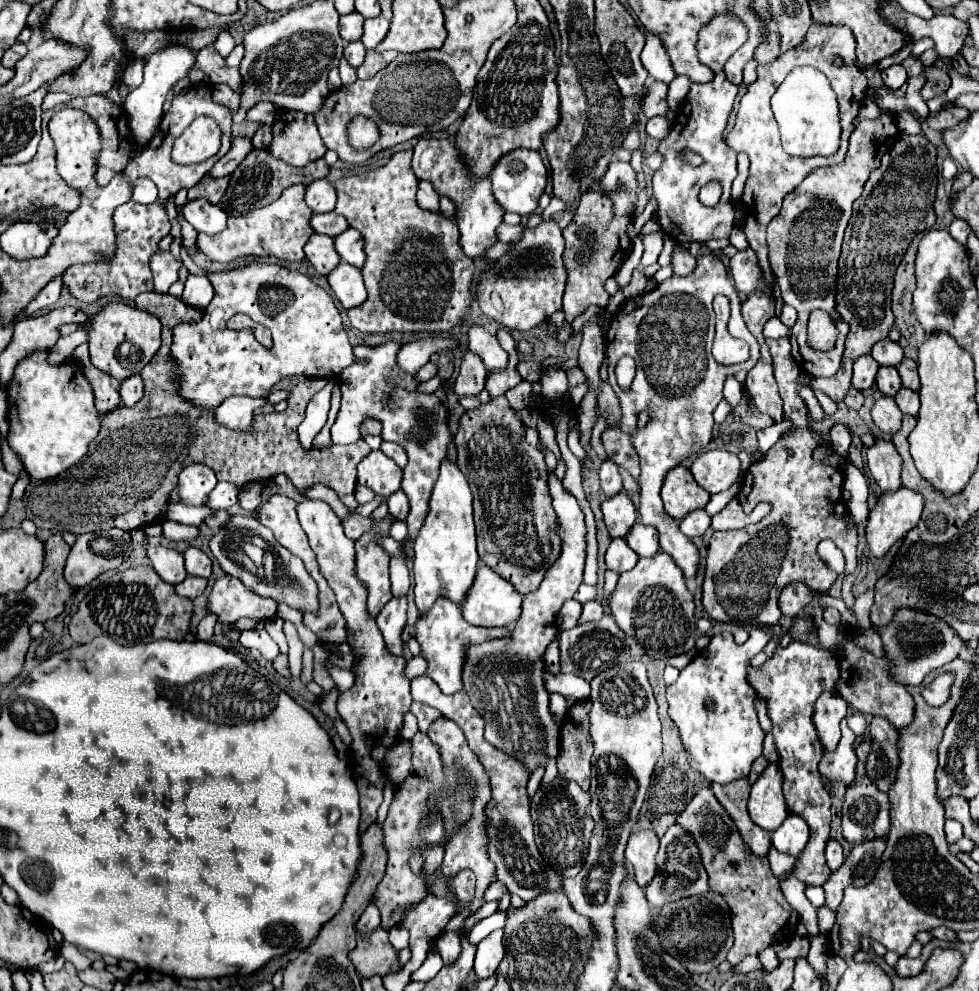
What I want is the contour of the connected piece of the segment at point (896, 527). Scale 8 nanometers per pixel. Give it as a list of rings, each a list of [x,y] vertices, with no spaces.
[[[908,488],[884,492],[866,520],[866,540],[872,556],[884,558],[884,554],[918,524],[922,506],[922,496]]]

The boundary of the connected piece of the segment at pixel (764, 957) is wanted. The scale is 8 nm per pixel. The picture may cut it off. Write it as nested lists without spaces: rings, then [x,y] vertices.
[[[770,946],[770,948],[766,948],[762,954],[758,954],[760,956],[760,960],[762,960],[762,964],[764,964],[764,970],[766,972],[770,972],[770,970],[774,970],[776,966],[778,966],[778,958],[776,958],[776,950]]]

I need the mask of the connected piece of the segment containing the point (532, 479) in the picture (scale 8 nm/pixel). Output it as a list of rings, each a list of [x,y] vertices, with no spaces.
[[[506,396],[492,398],[488,404],[482,404],[476,410],[468,410],[460,418],[460,428],[454,436],[454,444],[458,450],[458,468],[466,476],[474,496],[474,522],[480,560],[504,580],[512,582],[520,594],[534,592],[538,588],[538,578],[544,578],[544,570],[552,566],[552,562],[560,554],[556,514],[548,492],[548,472],[542,452],[526,442],[526,428],[518,414],[510,408]]]

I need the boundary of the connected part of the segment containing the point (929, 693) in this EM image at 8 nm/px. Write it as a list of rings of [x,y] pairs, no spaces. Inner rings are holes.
[[[950,672],[940,674],[926,690],[924,690],[924,698],[932,704],[932,706],[942,706],[948,700],[948,692],[950,692],[950,684],[954,680],[954,674],[950,676]]]

